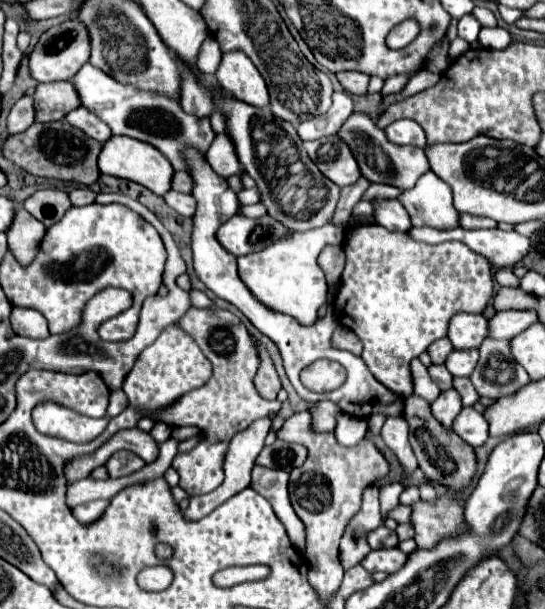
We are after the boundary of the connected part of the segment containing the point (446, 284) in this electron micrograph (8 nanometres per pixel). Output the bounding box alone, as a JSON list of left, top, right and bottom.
[336,224,492,396]

